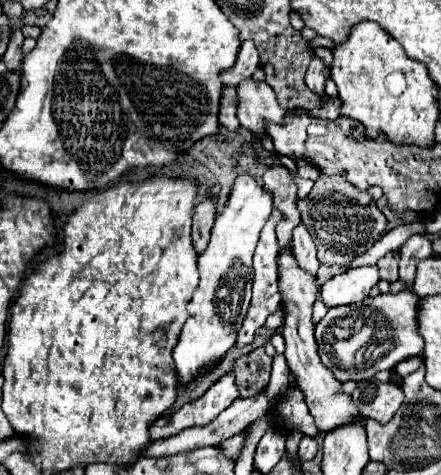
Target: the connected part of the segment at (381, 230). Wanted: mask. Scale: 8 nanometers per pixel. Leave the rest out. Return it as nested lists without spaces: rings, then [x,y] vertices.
[[[319,176],[309,196],[305,196],[297,208],[303,224],[317,244],[317,258],[321,264],[349,264],[353,256],[367,252],[387,232],[389,224],[367,192],[357,190],[339,176]]]

